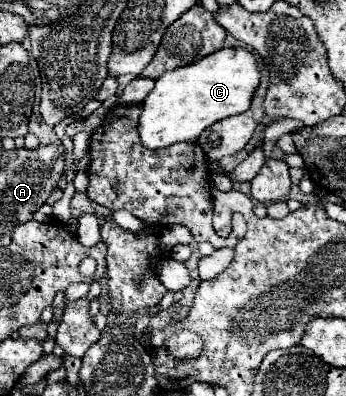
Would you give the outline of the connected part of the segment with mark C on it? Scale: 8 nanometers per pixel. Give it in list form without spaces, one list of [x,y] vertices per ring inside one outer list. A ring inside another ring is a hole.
[[[225,47],[205,59],[161,75],[155,89],[143,101],[139,137],[147,149],[169,147],[179,141],[193,141],[213,123],[245,113],[259,87],[261,75],[255,55],[243,47]]]

